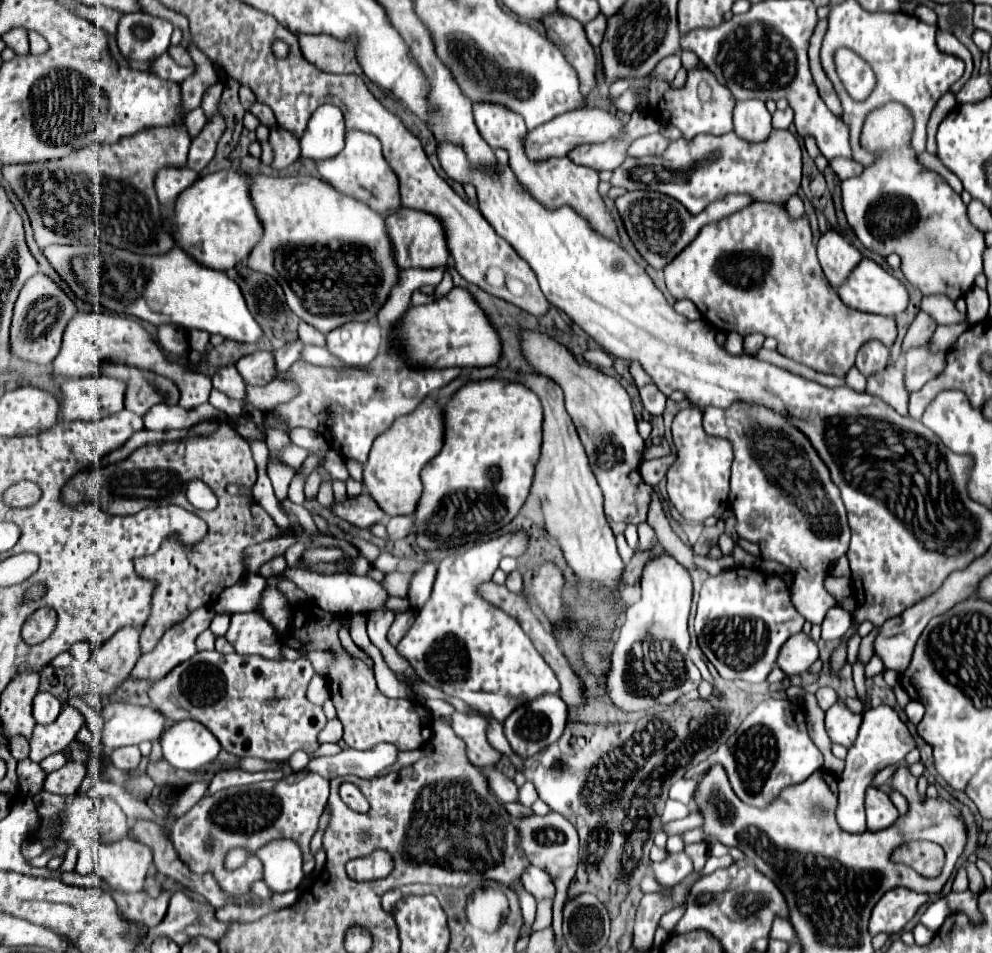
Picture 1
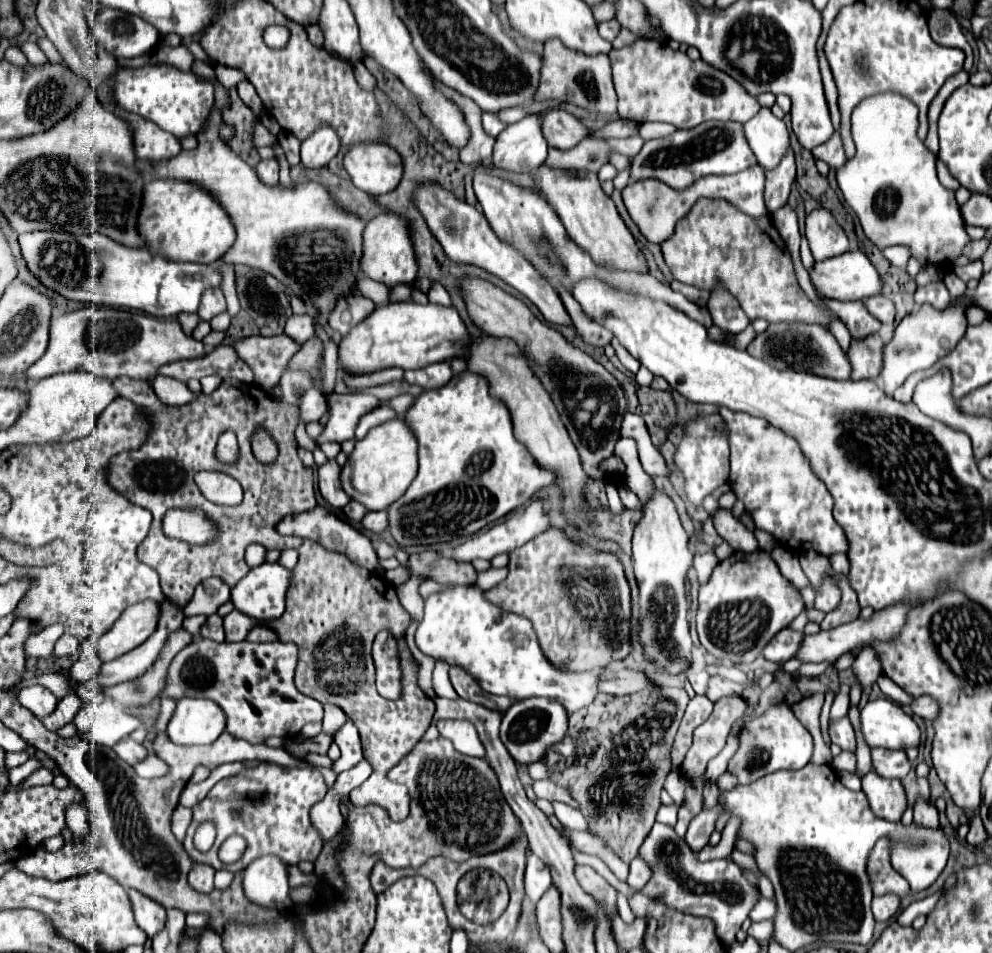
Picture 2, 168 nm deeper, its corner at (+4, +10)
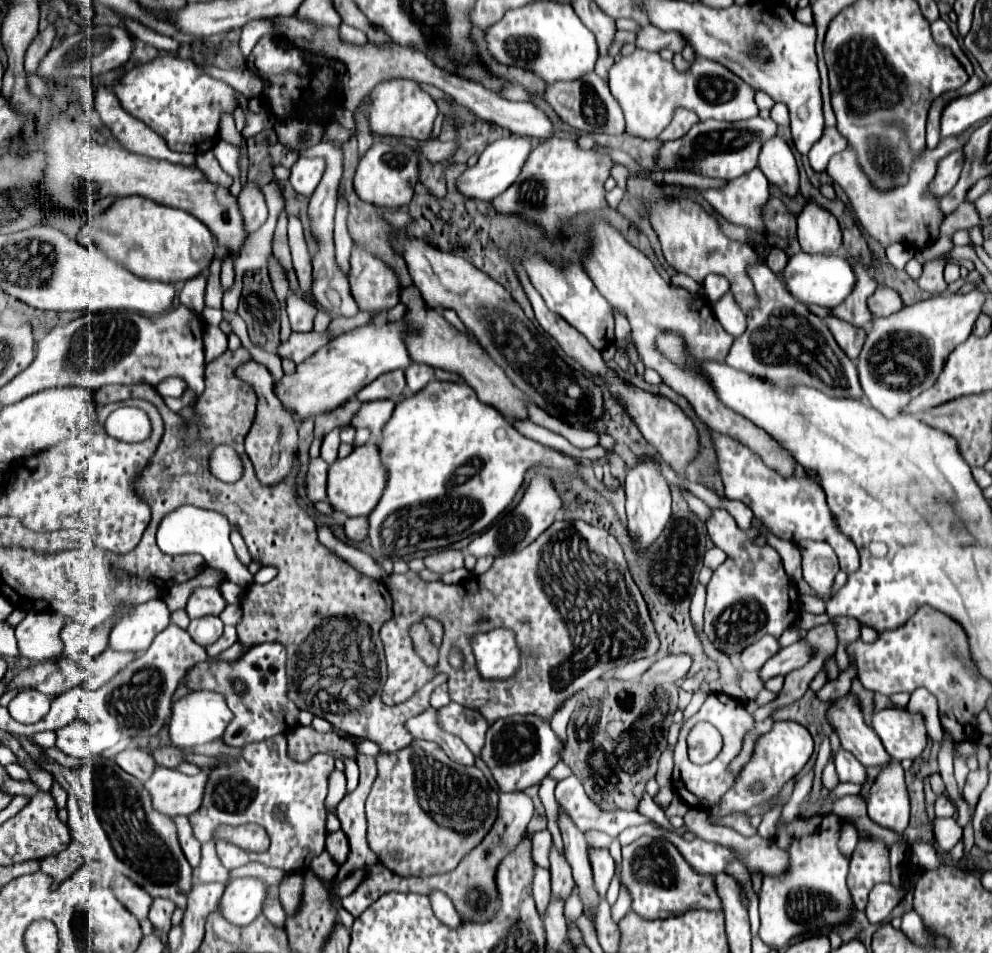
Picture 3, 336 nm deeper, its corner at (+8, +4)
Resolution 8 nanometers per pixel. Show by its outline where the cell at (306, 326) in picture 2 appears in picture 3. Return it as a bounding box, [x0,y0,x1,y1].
[286,292,318,332]

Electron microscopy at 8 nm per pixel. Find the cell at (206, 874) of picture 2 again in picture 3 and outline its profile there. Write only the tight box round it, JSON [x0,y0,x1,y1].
[194,842,230,884]

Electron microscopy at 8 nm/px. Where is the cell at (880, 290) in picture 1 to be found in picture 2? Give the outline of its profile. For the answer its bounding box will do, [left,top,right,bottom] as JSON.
[810,250,882,300]

